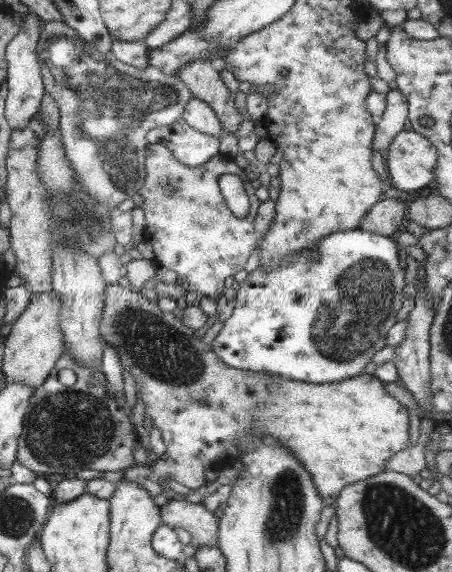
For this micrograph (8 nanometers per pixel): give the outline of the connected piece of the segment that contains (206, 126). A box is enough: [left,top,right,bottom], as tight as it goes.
[181,96,224,138]

